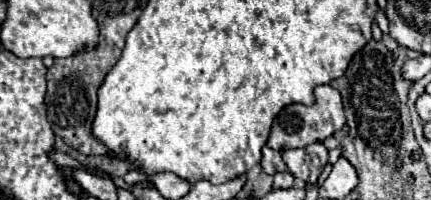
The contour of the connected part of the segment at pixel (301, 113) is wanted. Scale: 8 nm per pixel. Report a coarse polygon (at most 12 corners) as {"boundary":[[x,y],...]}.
{"boundary":[[315,88],[315,104],[289,104],[267,146],[305,148],[341,130],[341,94]]}

